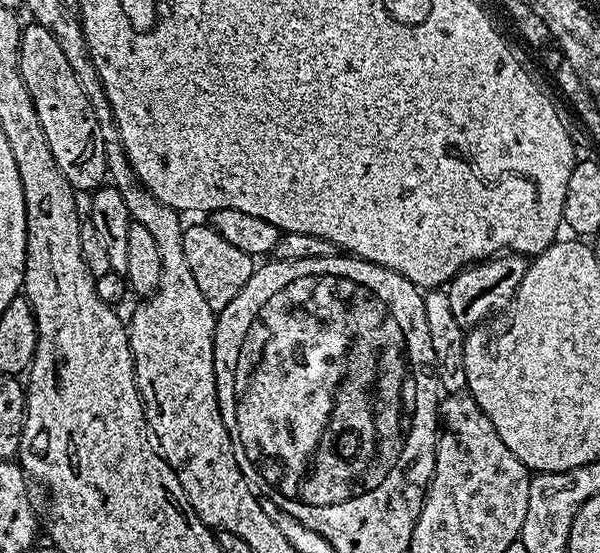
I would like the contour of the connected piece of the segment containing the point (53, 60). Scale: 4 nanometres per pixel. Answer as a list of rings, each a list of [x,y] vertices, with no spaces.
[[[33,23],[27,25],[22,29],[18,66],[28,87],[28,95],[32,95],[34,100],[40,127],[44,127],[44,139],[48,139],[56,167],[60,167],[64,179],[68,179],[72,188],[75,191],[93,191],[107,180],[108,174],[104,143],[96,115],[92,115],[92,103],[88,103],[88,95],[84,95],[80,79],[76,79],[76,74],[64,51],[60,51],[60,43],[56,43],[52,31]]]

